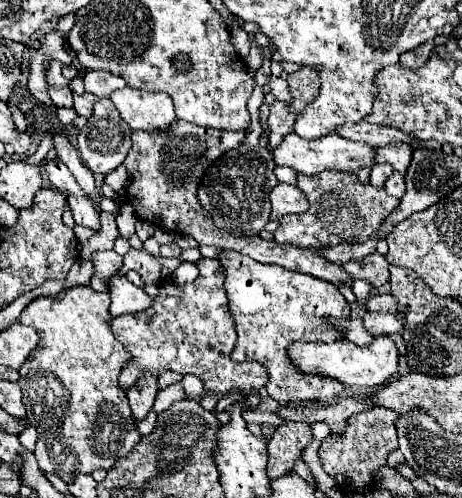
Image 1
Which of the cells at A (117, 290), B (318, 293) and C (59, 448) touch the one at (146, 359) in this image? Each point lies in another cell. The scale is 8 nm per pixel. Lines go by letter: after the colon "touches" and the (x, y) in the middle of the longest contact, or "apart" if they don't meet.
A: touches (135, 313)
B: touches (235, 328)
C: touches (115, 336)

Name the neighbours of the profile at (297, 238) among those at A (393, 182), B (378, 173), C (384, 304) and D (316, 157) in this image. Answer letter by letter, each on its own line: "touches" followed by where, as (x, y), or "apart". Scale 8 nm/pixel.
A: touches (390, 194)
B: touches (376, 186)
C: apart
D: touches (326, 170)

